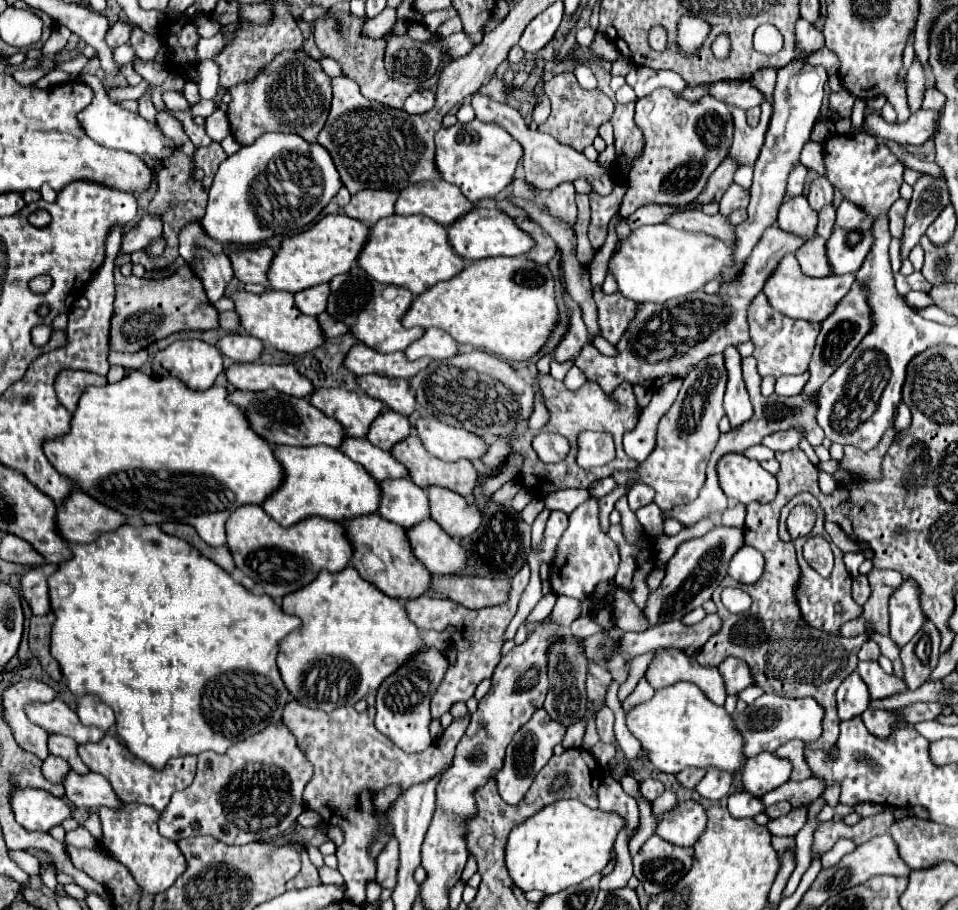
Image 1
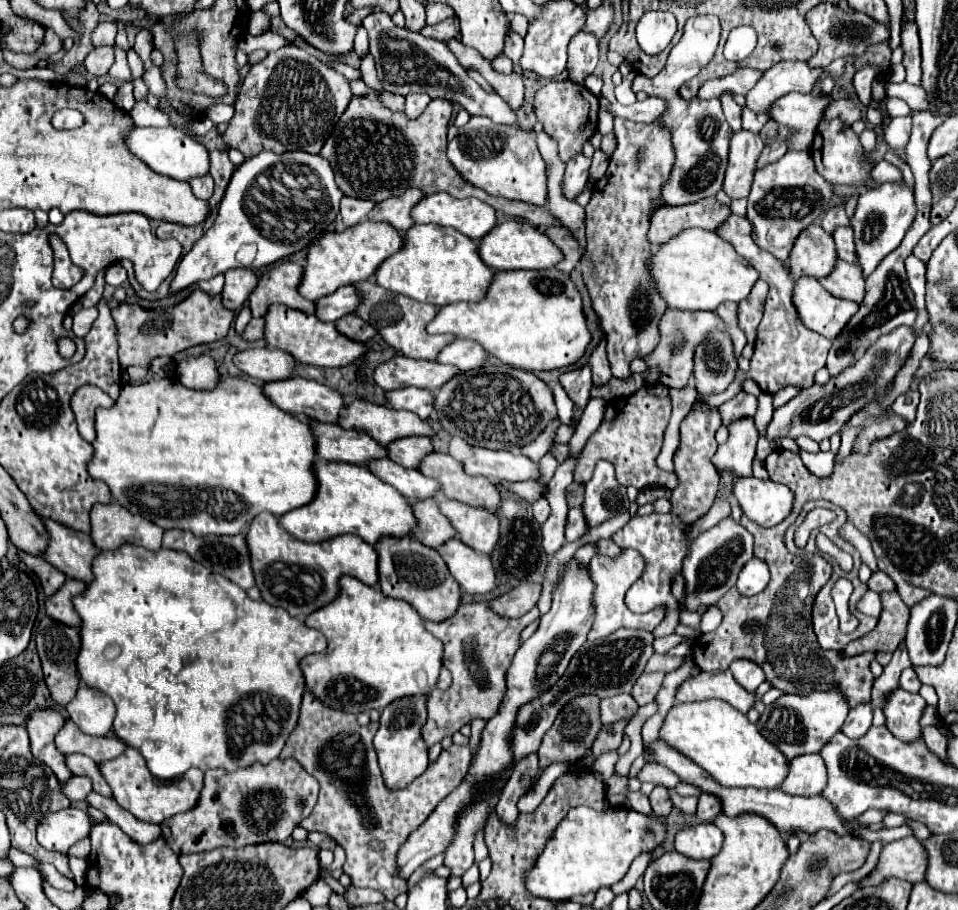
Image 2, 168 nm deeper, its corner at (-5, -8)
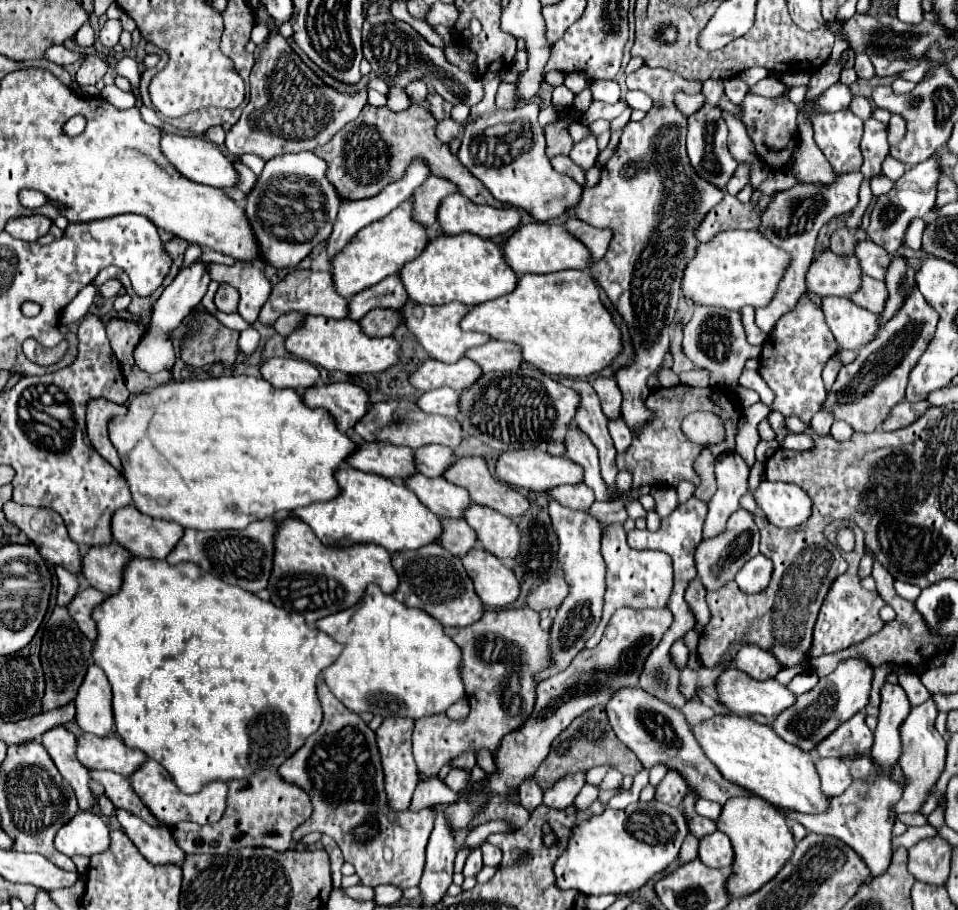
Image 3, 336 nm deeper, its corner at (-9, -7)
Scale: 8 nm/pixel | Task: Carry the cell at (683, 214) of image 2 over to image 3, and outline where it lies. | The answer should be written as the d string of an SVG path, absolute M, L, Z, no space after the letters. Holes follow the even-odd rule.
M728 195L706 215L706 219L700 223L696 237L700 241L710 241L714 235L730 229L758 229L760 227L760 215L766 211L770 203L770 195L762 197L756 207L752 203L740 203L736 197Z

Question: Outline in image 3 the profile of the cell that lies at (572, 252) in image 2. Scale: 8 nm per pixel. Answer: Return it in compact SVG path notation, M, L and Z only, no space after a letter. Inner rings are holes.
M570 217L568 223L566 223L568 231L580 239L592 253L592 259L594 261L600 261L610 245L610 239L612 239L612 231L610 229L596 229L596 227L590 227L588 223L582 223L578 217Z

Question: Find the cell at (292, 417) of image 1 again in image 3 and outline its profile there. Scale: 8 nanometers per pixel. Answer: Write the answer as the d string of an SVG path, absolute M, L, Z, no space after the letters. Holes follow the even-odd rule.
M386 441L360 443L358 451L348 459L348 465L394 481L406 481L408 477L418 473L414 451L410 447L392 447Z

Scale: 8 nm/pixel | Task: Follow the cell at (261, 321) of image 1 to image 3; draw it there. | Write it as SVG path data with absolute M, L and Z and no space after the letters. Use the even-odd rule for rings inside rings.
M306 317L304 325L286 337L286 349L298 359L320 365L328 371L342 371L348 375L380 373L400 361L400 343L394 337L372 339L364 335L358 321L352 319L328 319L328 317Z

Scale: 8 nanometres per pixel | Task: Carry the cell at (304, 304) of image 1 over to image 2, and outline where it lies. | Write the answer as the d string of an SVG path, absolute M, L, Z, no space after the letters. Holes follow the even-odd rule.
M354 286L338 288L338 292L332 292L330 296L324 296L322 300L316 300L316 316L322 322L334 322L342 318L344 314L350 314L356 310L360 298Z

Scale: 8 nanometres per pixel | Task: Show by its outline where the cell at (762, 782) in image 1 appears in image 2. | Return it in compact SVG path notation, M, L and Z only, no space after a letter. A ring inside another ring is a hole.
M818 754L796 756L790 760L790 768L786 780L782 782L782 790L794 796L816 796L826 786L826 768Z

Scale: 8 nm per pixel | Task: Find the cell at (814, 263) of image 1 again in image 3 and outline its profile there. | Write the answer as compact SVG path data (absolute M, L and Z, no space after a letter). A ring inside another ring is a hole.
M864 275L860 291L850 295L850 299L856 305L880 315L886 307L886 285L884 285L884 281L876 281L876 279L870 279Z

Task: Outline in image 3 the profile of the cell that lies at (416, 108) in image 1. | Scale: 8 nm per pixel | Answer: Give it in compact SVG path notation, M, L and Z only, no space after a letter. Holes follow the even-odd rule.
M418 81L408 83L406 93L408 93L408 97L414 99L414 101L424 101L424 99L426 99L426 93L428 93L428 91L426 91L426 83L418 83Z

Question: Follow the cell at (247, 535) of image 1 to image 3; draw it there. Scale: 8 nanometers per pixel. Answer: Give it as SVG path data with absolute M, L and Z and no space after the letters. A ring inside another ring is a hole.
M284 519L280 523L274 547L274 567L268 583L272 603L290 613L300 613L308 625L314 625L326 615L354 607L370 583L376 583L386 593L398 589L392 557L388 551L382 551L382 547L368 543L350 549L326 547L318 541L314 531L298 519Z

